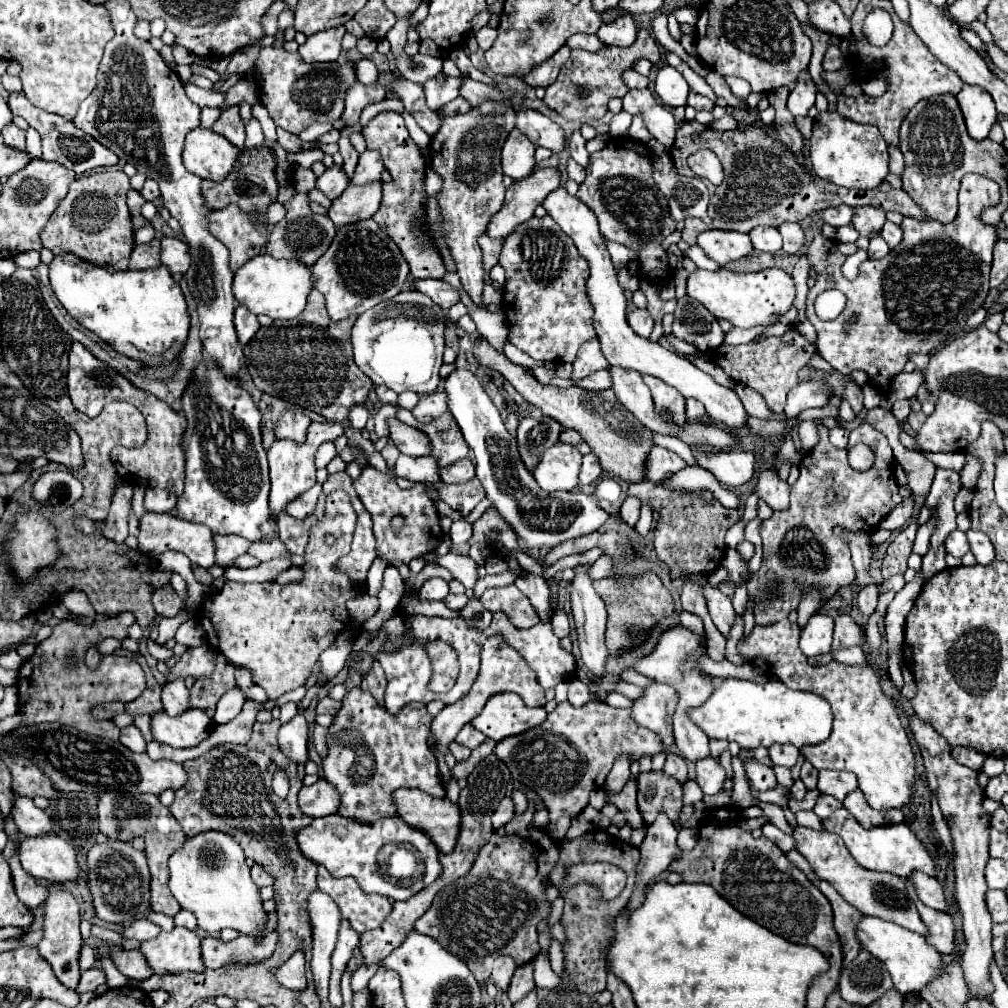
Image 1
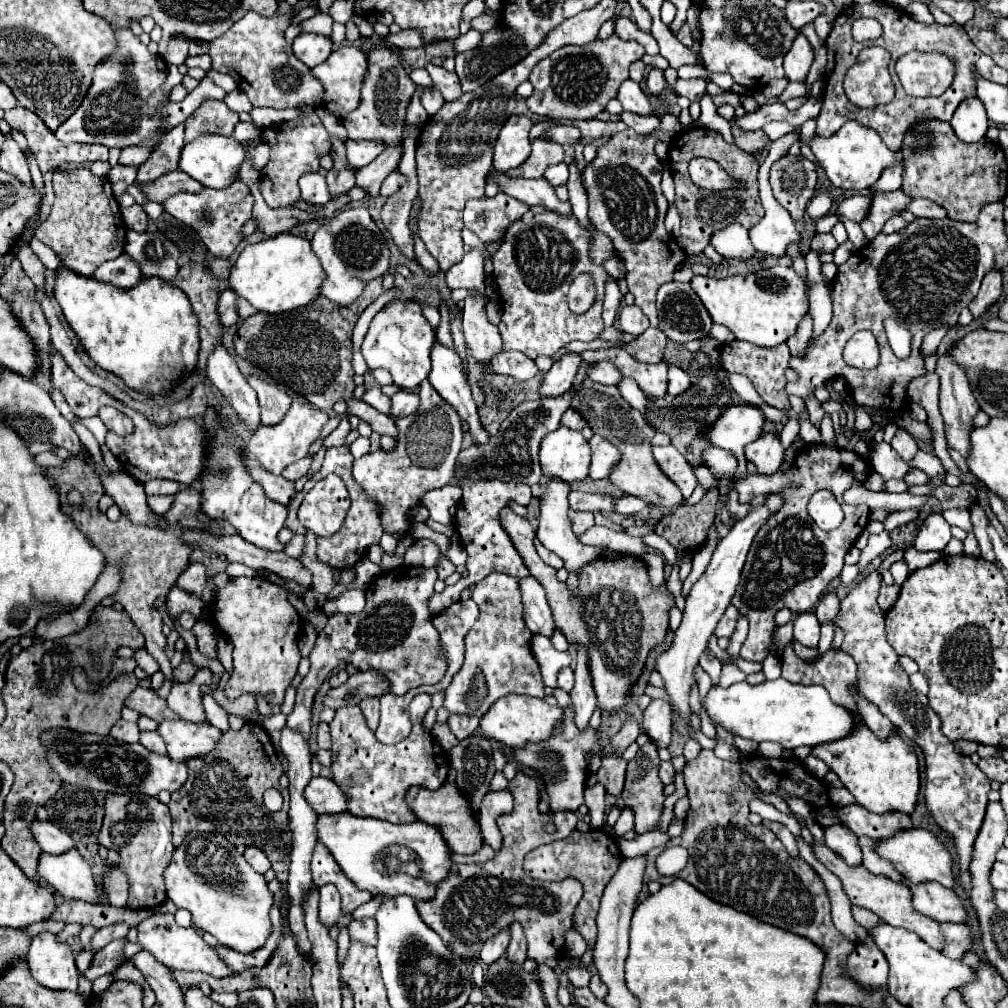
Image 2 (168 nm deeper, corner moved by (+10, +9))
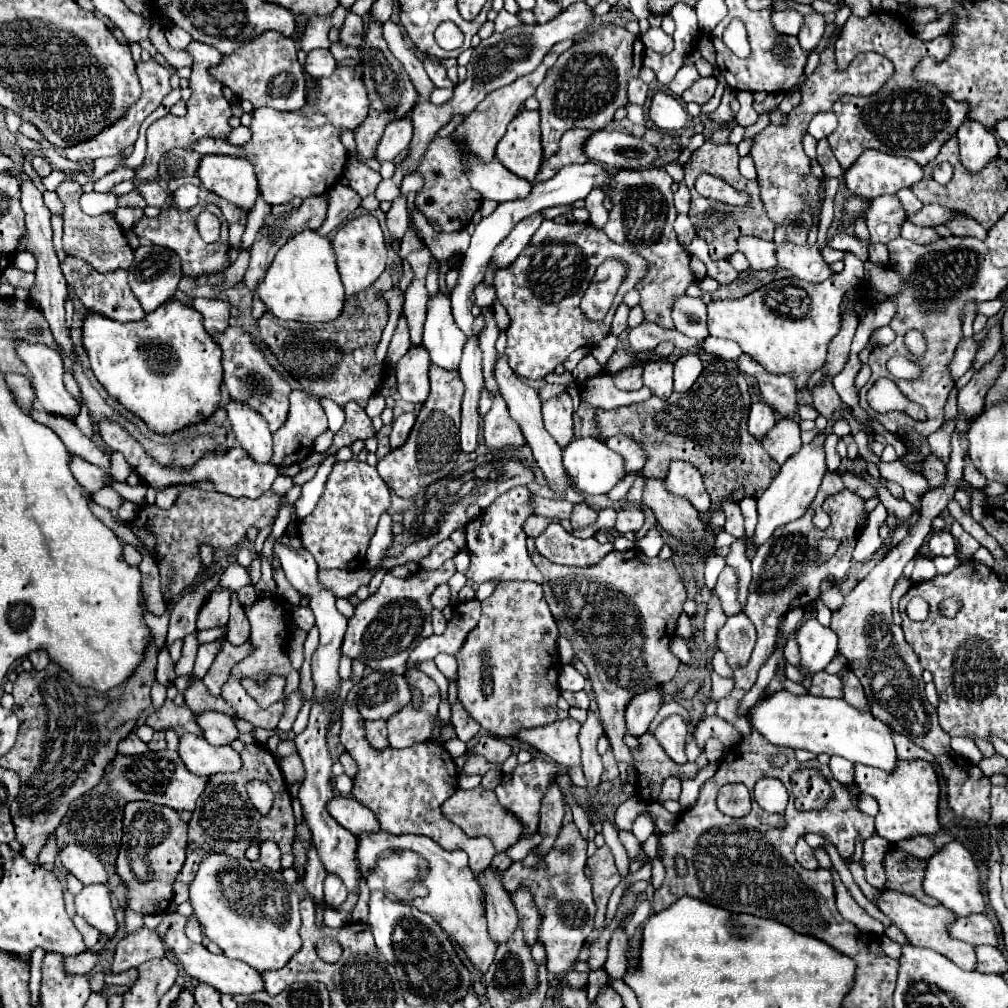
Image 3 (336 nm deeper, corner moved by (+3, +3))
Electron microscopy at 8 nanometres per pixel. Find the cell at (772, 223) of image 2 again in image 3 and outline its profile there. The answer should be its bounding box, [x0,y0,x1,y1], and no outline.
[775,240,833,282]

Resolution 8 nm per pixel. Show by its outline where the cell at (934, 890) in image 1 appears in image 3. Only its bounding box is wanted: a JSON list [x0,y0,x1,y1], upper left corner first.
[951,914,997,946]

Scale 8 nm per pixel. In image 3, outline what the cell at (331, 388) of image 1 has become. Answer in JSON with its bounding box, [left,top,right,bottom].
[257,272,391,408]

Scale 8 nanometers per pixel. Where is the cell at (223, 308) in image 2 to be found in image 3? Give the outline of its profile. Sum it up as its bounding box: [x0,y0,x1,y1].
[193,298,231,332]

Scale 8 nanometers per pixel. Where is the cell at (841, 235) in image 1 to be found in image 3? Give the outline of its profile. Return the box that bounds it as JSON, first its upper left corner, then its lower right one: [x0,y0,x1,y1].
[707,252,865,388]

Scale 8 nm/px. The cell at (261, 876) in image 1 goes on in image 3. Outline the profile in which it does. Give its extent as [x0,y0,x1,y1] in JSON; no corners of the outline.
[259,840,281,872]

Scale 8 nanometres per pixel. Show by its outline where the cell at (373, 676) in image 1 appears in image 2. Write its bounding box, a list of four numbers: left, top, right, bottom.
[360,698,378,732]

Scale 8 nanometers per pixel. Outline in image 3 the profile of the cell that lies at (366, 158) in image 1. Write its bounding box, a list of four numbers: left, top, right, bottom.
[375,118,413,162]

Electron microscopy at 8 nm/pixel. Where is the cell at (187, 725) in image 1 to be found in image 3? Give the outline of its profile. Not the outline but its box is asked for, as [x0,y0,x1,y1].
[179,736,241,776]

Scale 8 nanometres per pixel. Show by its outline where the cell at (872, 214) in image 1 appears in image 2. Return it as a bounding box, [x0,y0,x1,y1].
[860,190,912,240]

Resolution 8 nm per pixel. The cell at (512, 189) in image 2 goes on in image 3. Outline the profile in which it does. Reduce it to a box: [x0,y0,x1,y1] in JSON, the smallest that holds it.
[469,158,529,202]

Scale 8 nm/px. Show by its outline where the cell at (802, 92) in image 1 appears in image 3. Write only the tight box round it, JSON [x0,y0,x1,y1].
[797,14,825,54]

